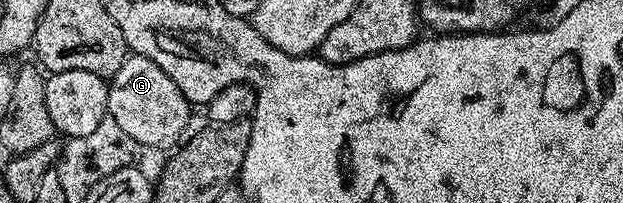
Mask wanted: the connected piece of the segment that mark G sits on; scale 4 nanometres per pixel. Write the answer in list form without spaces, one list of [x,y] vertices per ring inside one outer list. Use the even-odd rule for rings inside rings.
[[[136,52],[128,55],[123,66],[110,77],[108,85],[109,115],[115,118],[128,135],[149,150],[172,149],[180,143],[193,111],[191,103],[152,57]]]

